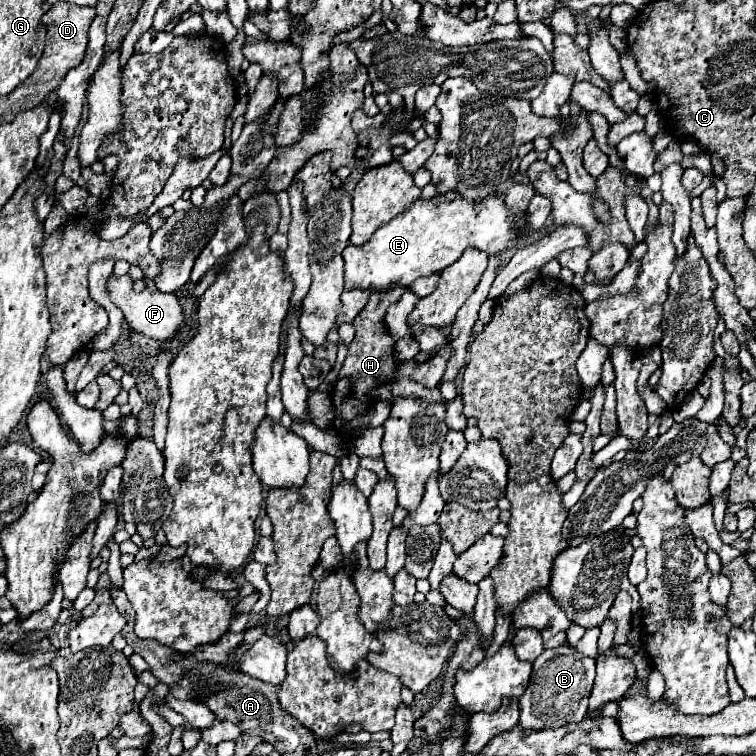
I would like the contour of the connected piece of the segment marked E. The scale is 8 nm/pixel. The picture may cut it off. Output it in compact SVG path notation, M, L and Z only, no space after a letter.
M448 192L446 196L434 196L432 200L416 200L404 212L400 212L394 220L378 228L378 232L374 232L374 236L364 246L348 244L344 248L342 252L344 274L346 274L344 288L366 288L370 292L382 292L396 284L408 288L416 278L442 272L450 262L456 262L466 248L476 248L486 254L496 254L508 248L508 244L516 238L516 232L518 234L526 232L524 218L526 214L510 216L510 212L506 212L504 196L490 196L478 204L464 200L462 196L458 196L458 192Z

